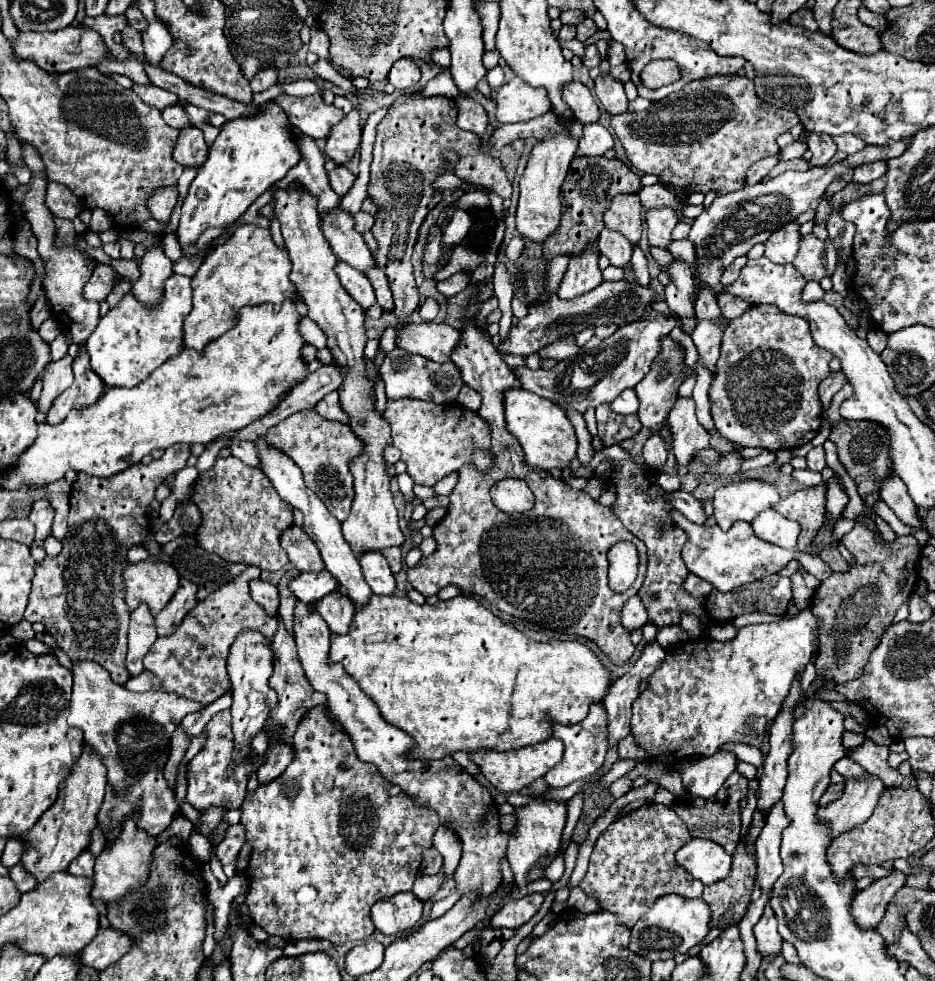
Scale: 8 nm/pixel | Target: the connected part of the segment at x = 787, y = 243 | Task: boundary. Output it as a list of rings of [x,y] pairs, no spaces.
[[[788,223],[778,231],[774,231],[774,235],[770,235],[770,239],[764,243],[766,247],[764,257],[768,257],[778,265],[792,263],[798,253],[798,241],[800,241],[798,223]]]

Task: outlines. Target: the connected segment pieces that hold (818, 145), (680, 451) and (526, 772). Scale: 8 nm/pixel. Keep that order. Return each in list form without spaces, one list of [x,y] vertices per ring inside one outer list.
[[[804,129],[802,135],[806,137],[806,145],[812,151],[810,165],[822,167],[822,165],[826,165],[834,157],[836,143],[834,143],[834,139],[830,135],[826,135],[826,133],[814,133],[814,131],[808,131],[808,129]]]
[[[678,397],[678,401],[674,403],[674,411],[670,411],[670,421],[676,437],[676,445],[674,445],[676,461],[678,465],[686,467],[692,459],[690,453],[710,447],[710,441],[708,441],[710,437],[694,415],[694,399]]]
[[[548,739],[542,741],[534,747],[524,747],[524,749],[514,749],[514,751],[506,751],[506,753],[472,753],[468,755],[470,761],[474,761],[480,769],[480,773],[500,791],[504,793],[518,793],[522,789],[526,789],[528,785],[532,785],[536,779],[544,777],[560,759],[562,759],[562,751],[564,745],[560,739]]]

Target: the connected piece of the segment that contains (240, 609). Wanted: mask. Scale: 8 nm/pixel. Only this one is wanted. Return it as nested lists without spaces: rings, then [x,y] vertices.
[[[248,567],[234,581],[222,585],[220,589],[212,591],[204,601],[200,601],[174,633],[156,639],[156,643],[144,657],[144,669],[160,681],[162,691],[172,691],[180,697],[210,705],[230,687],[230,679],[226,673],[226,657],[236,635],[248,629],[260,631],[272,641],[274,631],[278,629],[278,619],[270,617],[256,601],[252,601],[248,591],[248,583],[252,579],[258,579],[260,574],[261,569],[258,567]]]

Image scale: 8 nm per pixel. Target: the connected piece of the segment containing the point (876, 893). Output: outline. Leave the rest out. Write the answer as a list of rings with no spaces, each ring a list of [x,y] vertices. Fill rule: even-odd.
[[[890,869],[890,875],[880,877],[870,887],[858,891],[858,895],[850,905],[856,923],[864,929],[876,927],[886,911],[886,905],[904,883],[906,883],[906,875],[898,869]]]

